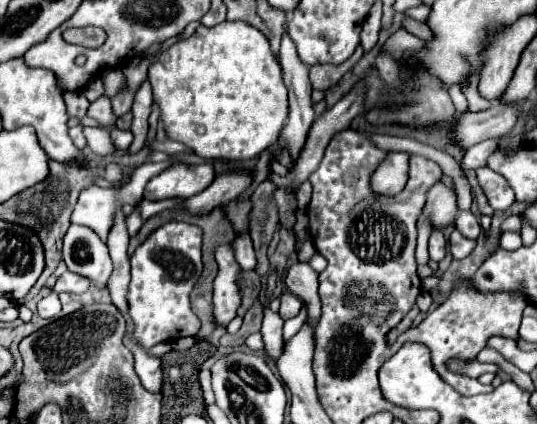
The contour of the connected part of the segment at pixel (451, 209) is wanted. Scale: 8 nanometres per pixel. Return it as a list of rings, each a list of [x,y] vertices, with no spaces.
[[[435,183],[427,193],[423,215],[429,215],[433,229],[443,229],[457,217],[457,195],[443,183]]]

